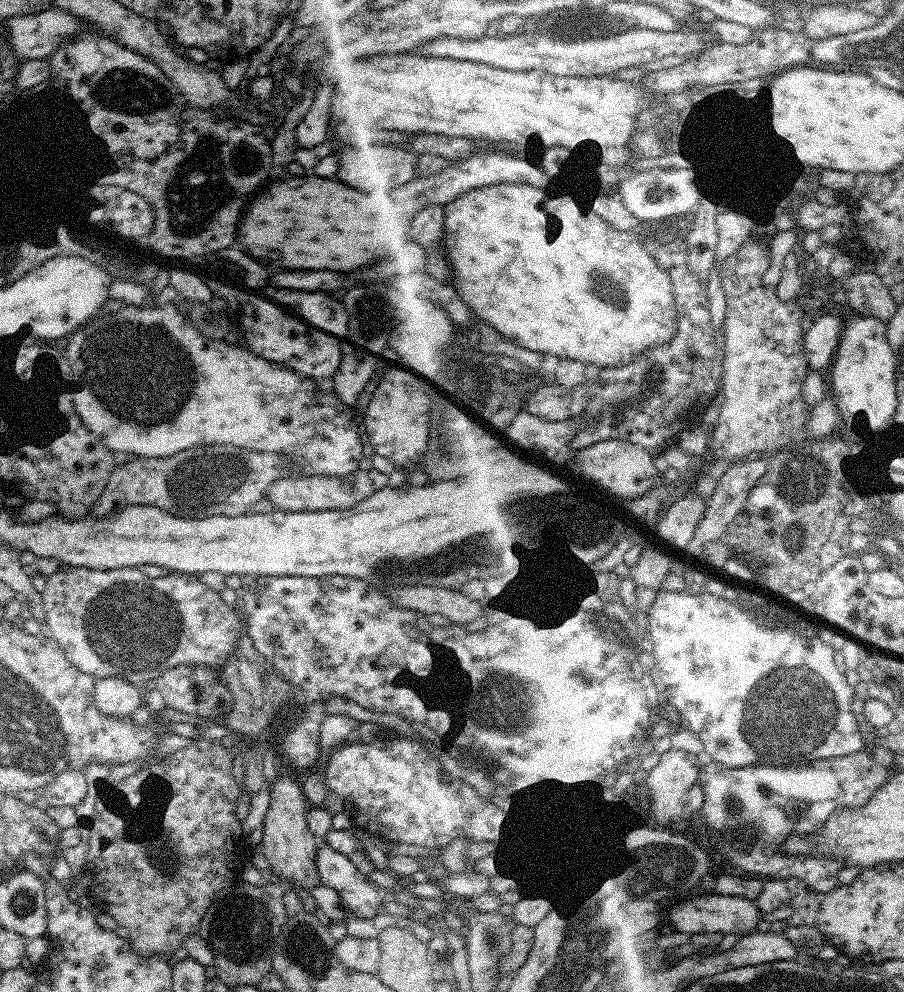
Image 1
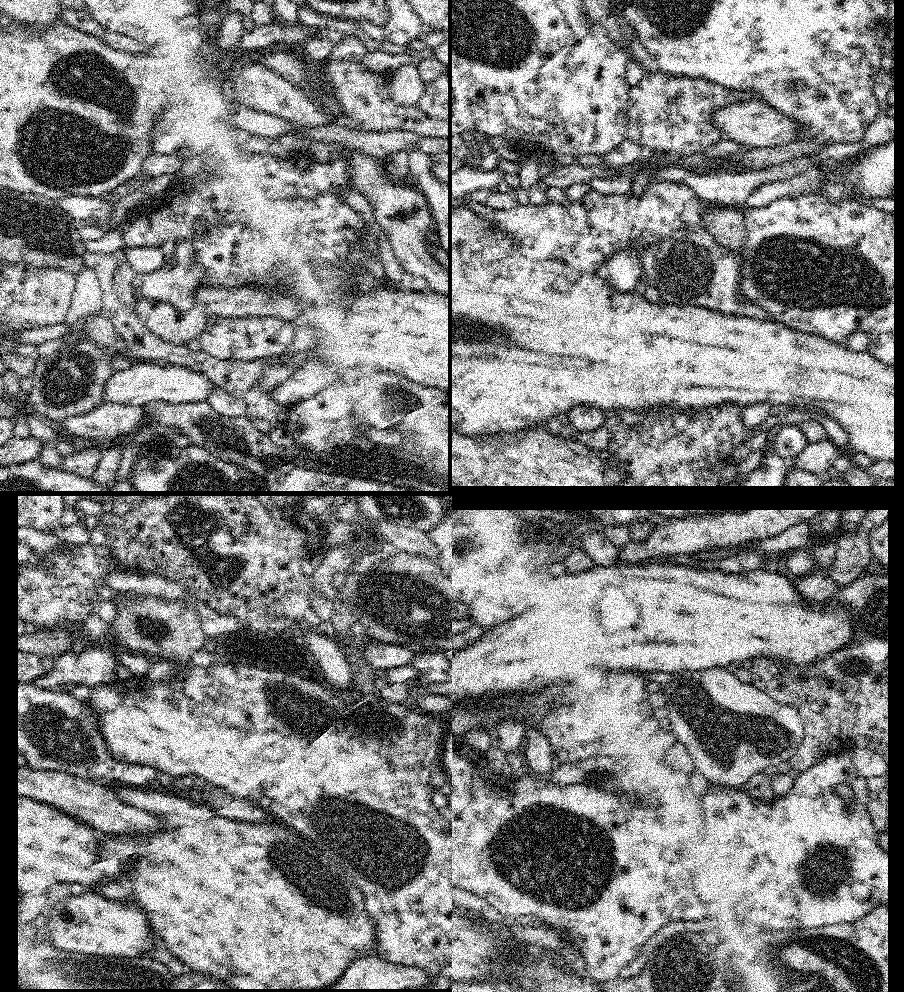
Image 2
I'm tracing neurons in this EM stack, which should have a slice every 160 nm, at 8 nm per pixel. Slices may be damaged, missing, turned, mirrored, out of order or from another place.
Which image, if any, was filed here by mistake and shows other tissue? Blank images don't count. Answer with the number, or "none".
none

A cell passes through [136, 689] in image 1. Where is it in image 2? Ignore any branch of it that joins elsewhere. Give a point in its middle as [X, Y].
[625, 267]

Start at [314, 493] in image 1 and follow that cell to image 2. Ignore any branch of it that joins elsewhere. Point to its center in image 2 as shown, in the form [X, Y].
[757, 125]

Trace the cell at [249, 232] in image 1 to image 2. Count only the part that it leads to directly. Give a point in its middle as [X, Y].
[441, 343]

